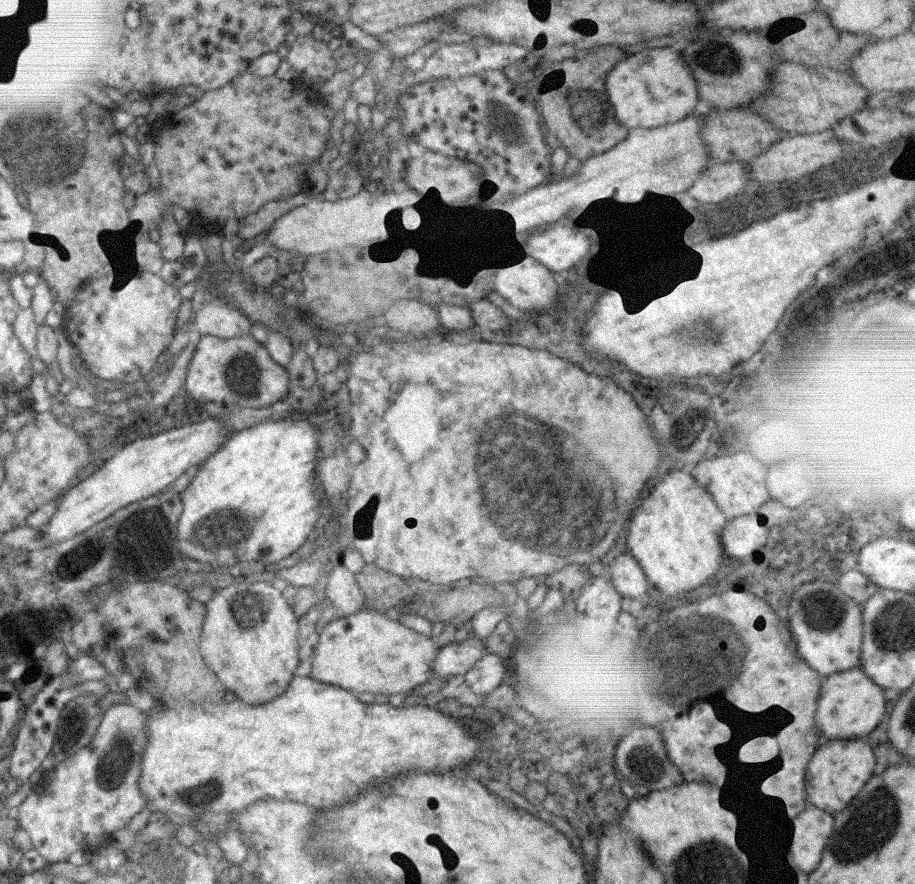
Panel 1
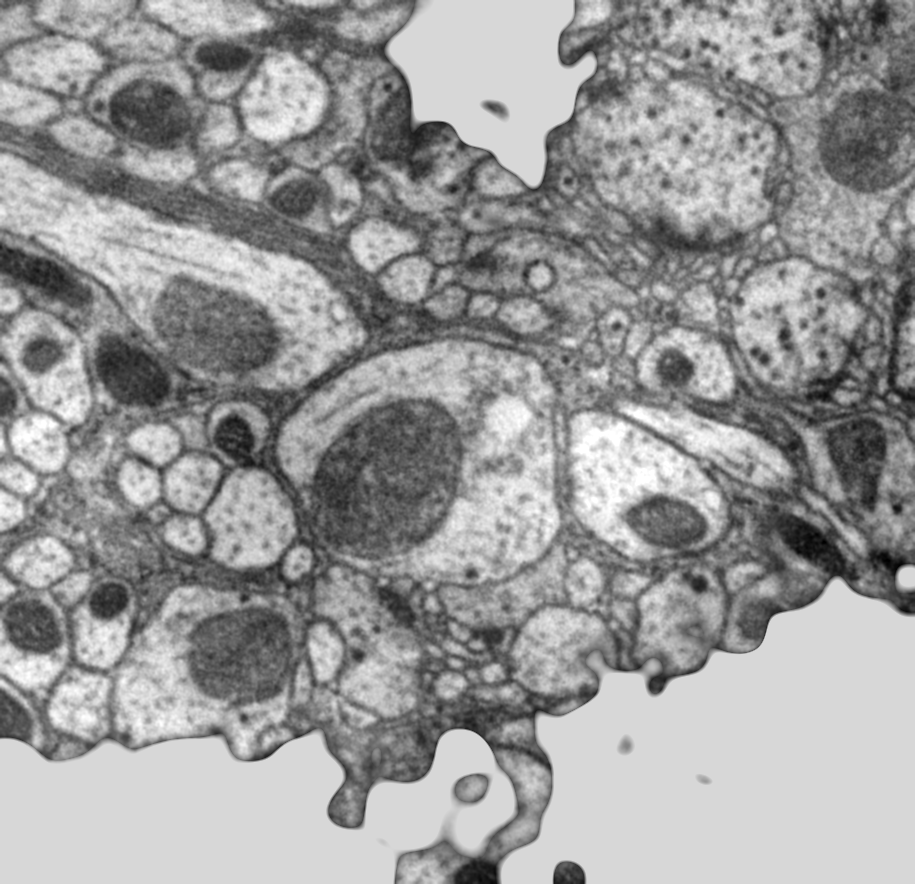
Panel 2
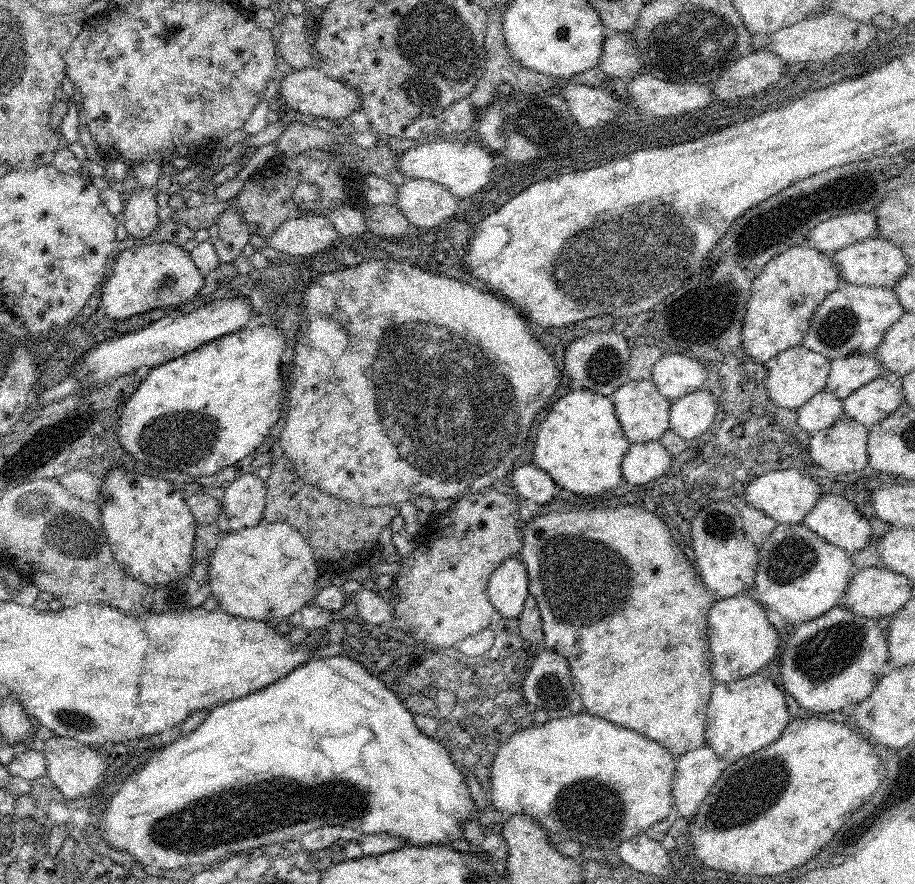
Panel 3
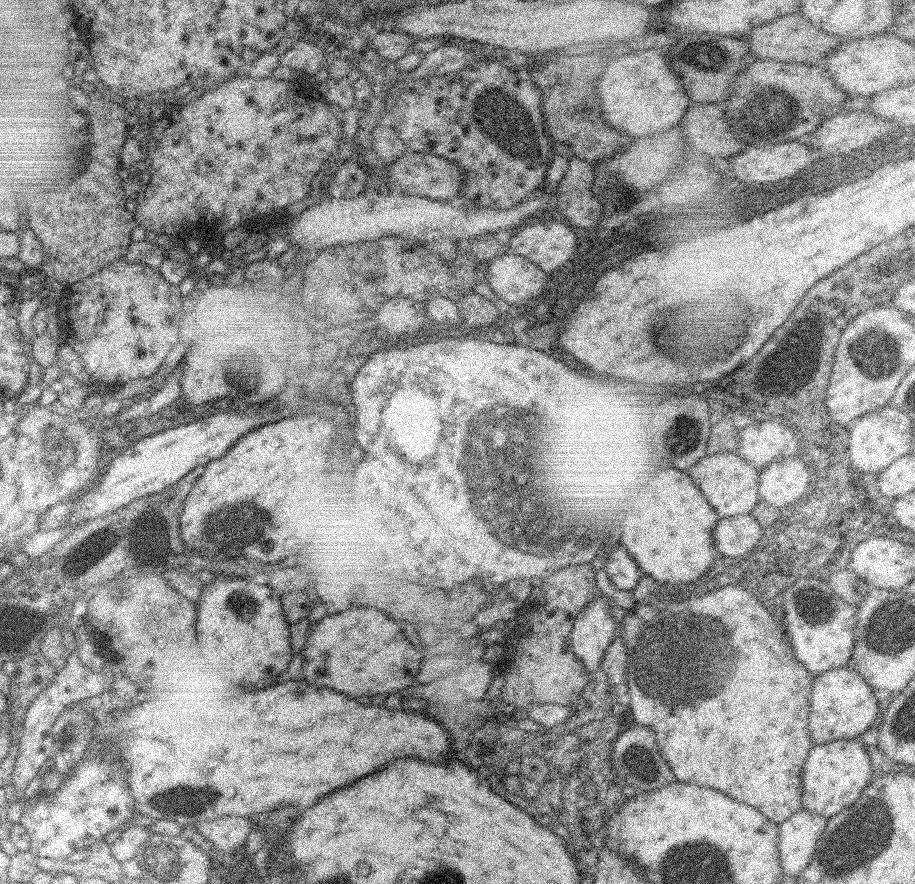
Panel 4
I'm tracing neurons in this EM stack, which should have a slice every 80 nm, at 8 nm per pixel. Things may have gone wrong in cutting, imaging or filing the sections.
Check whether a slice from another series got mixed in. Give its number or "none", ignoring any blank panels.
none

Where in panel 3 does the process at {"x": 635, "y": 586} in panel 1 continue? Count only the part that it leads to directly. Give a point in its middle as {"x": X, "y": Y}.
{"x": 533, "y": 486}

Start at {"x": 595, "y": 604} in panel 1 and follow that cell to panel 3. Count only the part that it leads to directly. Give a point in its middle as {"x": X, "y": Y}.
{"x": 508, "y": 590}

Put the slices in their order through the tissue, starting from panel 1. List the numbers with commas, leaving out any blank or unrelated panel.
1, 4, 2, 3

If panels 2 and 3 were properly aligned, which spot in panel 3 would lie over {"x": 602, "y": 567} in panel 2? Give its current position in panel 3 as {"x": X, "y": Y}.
{"x": 233, "y": 486}

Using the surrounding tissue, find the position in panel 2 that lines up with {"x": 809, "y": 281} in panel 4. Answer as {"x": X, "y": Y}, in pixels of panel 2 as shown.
{"x": 105, "y": 281}

